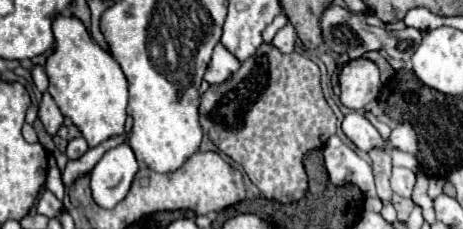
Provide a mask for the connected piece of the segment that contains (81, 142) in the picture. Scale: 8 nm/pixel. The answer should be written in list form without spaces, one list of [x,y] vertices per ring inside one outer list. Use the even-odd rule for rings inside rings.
[[[78,137],[78,139],[72,139],[72,141],[68,143],[66,155],[68,155],[70,161],[76,161],[76,159],[80,159],[86,151],[88,151],[88,143],[86,143],[86,139],[84,139],[84,137]]]

